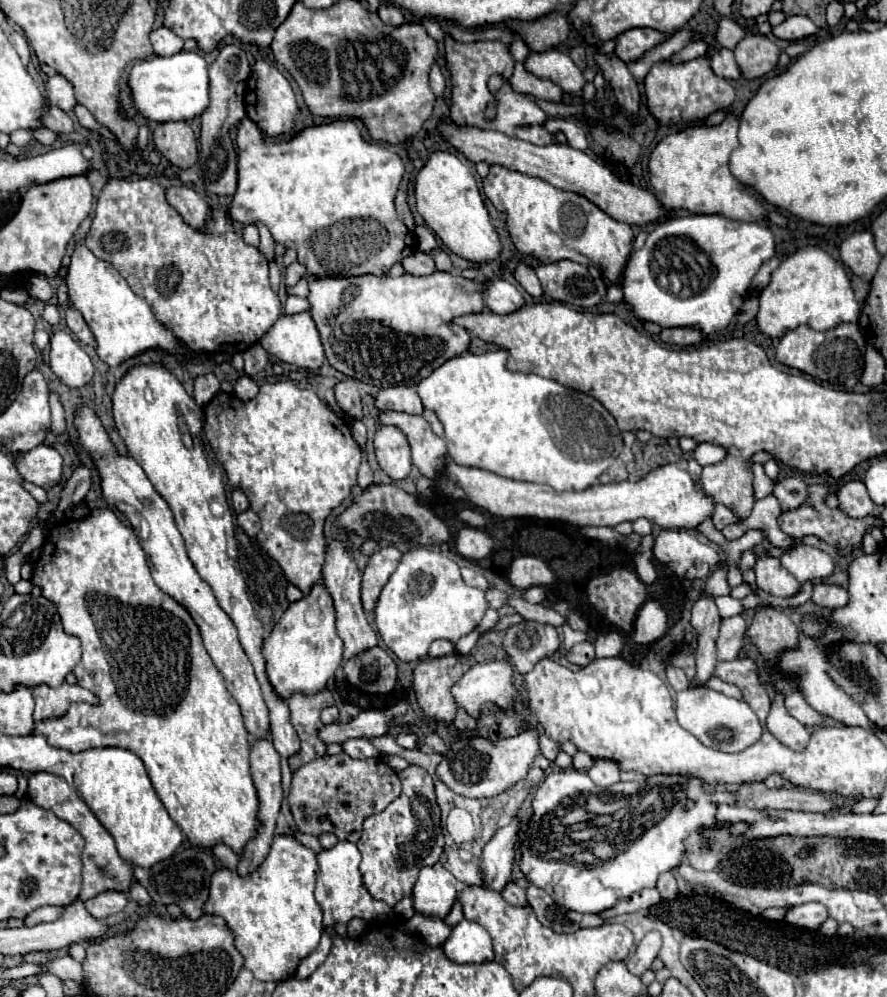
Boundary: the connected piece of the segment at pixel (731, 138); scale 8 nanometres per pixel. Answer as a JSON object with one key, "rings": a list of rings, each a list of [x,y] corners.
{"rings":[[[727,118],[711,128],[693,124],[681,132],[665,136],[653,148],[649,156],[649,180],[655,196],[667,210],[721,214],[743,222],[757,222],[765,216],[759,198],[729,170],[729,156],[733,148],[737,148],[737,130],[737,118]]]}

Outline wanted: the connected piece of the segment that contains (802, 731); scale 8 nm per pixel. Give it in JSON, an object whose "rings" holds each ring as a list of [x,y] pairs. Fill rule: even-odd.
{"rings":[[[773,688],[773,702],[771,702],[771,712],[765,720],[765,728],[787,748],[803,750],[807,746],[811,734],[799,720],[795,720],[787,712],[783,700],[785,700],[785,696]]]}

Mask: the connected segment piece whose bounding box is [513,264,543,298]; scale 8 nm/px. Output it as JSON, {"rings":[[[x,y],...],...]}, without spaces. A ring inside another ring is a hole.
{"rings":[[[519,264],[517,270],[513,272],[513,276],[517,278],[517,282],[519,282],[527,292],[535,292],[535,298],[539,298],[539,296],[543,294],[541,284],[539,284],[539,280],[537,280],[537,274],[535,274],[535,270],[533,270],[531,266]]]}

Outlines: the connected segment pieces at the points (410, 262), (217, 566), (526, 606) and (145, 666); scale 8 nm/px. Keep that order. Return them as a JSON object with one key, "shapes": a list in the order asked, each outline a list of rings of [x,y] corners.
{"shapes":[[[[415,252],[415,254],[407,256],[401,264],[407,274],[415,274],[415,276],[427,276],[437,270],[431,254],[425,254],[425,252]]],[[[137,364],[137,366],[129,368],[127,374],[115,384],[111,400],[113,400],[113,418],[115,418],[115,424],[117,424],[117,430],[119,430],[121,438],[125,440],[129,456],[133,456],[141,464],[141,468],[147,472],[147,476],[149,476],[151,484],[155,486],[155,490],[169,504],[169,508],[171,508],[171,512],[175,516],[175,524],[177,524],[177,528],[179,528],[179,532],[181,532],[181,536],[185,540],[189,560],[193,562],[193,566],[197,568],[197,572],[201,574],[201,578],[213,588],[219,606],[229,614],[229,618],[235,622],[235,626],[239,630],[241,646],[247,652],[247,656],[249,656],[249,660],[251,660],[251,664],[255,668],[257,680],[261,684],[261,690],[263,690],[263,696],[265,696],[265,702],[267,702],[267,708],[269,708],[271,738],[273,738],[275,750],[283,758],[289,758],[289,756],[297,754],[301,750],[301,744],[299,744],[297,732],[293,730],[293,726],[289,722],[287,702],[275,696],[275,692],[273,692],[273,688],[271,688],[271,684],[269,684],[269,680],[265,676],[265,660],[263,660],[263,654],[261,654],[263,626],[255,618],[253,606],[251,606],[249,596],[245,592],[243,574],[237,570],[237,566],[233,562],[233,560],[237,560],[239,552],[237,552],[235,526],[233,526],[231,514],[225,512],[221,518],[217,518],[209,510],[211,498],[217,498],[217,502],[221,502],[223,506],[227,506],[227,502],[225,502],[225,490],[223,490],[223,480],[221,480],[221,476],[223,476],[221,468],[215,464],[215,460],[211,460],[205,454],[205,450],[201,446],[201,436],[199,436],[201,430],[203,430],[203,410],[201,410],[201,406],[195,404],[195,400],[185,392],[185,388],[175,378],[175,374],[171,374],[163,364]]],[[[511,594],[511,596],[507,598],[507,604],[513,606],[515,612],[519,612],[525,620],[535,620],[535,622],[551,624],[551,626],[555,626],[555,628],[559,628],[559,626],[567,620],[565,616],[557,614],[555,610],[545,608],[545,606],[541,606],[541,604],[529,604],[529,602],[525,602],[521,596],[515,596],[515,594]]],[[[97,508],[93,510],[89,516],[81,518],[81,520],[73,520],[73,518],[65,518],[61,522],[57,522],[57,526],[51,528],[45,544],[43,544],[43,554],[37,562],[35,574],[33,574],[33,584],[43,588],[43,596],[49,598],[51,602],[57,604],[57,610],[61,614],[63,620],[63,628],[67,634],[79,636],[81,644],[83,644],[83,660],[75,666],[73,674],[77,676],[77,684],[81,684],[83,688],[95,692],[99,696],[99,704],[71,704],[69,710],[65,712],[65,716],[59,718],[49,718],[49,720],[41,720],[41,724],[35,724],[33,734],[43,734],[49,742],[49,746],[57,746],[69,752],[83,752],[83,750],[91,750],[91,748],[105,748],[105,746],[117,746],[117,748],[125,748],[131,750],[133,754],[137,754],[147,772],[149,778],[153,782],[153,788],[157,790],[159,800],[163,802],[163,806],[167,808],[169,816],[173,818],[173,822],[183,830],[183,834],[189,838],[191,844],[201,846],[201,848],[213,848],[217,844],[225,844],[229,848],[233,848],[233,852],[237,852],[241,856],[245,844],[257,836],[259,830],[259,818],[257,818],[257,808],[259,808],[259,798],[257,798],[257,790],[253,786],[251,780],[251,772],[249,772],[249,740],[247,740],[247,728],[243,724],[243,716],[239,712],[239,706],[235,702],[235,698],[231,696],[231,692],[225,688],[225,680],[221,676],[221,672],[215,668],[211,656],[207,654],[203,642],[201,642],[201,634],[197,624],[193,622],[193,618],[189,616],[189,612],[177,604],[171,596],[167,596],[165,592],[161,592],[161,588],[153,582],[149,566],[147,566],[147,558],[145,552],[133,532],[131,526],[123,524],[115,512],[111,508]]]]}

